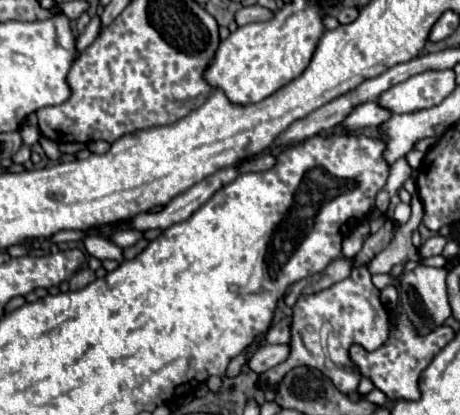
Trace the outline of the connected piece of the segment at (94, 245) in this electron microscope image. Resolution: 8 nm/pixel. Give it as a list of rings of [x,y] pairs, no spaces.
[[[88,235],[83,240],[85,250],[89,255],[100,260],[116,260],[118,263],[124,261],[123,250],[110,240],[99,235]]]

